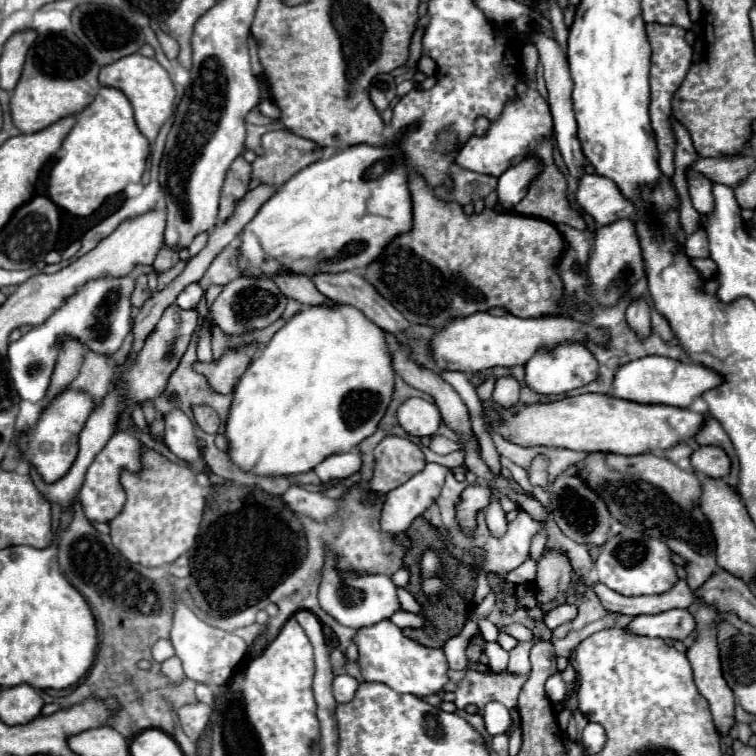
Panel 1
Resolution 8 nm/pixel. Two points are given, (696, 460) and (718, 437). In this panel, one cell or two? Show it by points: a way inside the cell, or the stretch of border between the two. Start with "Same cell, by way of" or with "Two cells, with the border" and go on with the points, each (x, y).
Two cells, with the border (697, 446), (715, 446), (723, 449), (723, 451), (727, 453), (729, 459), (731, 460), (731, 468), (730, 473), (724, 479)

